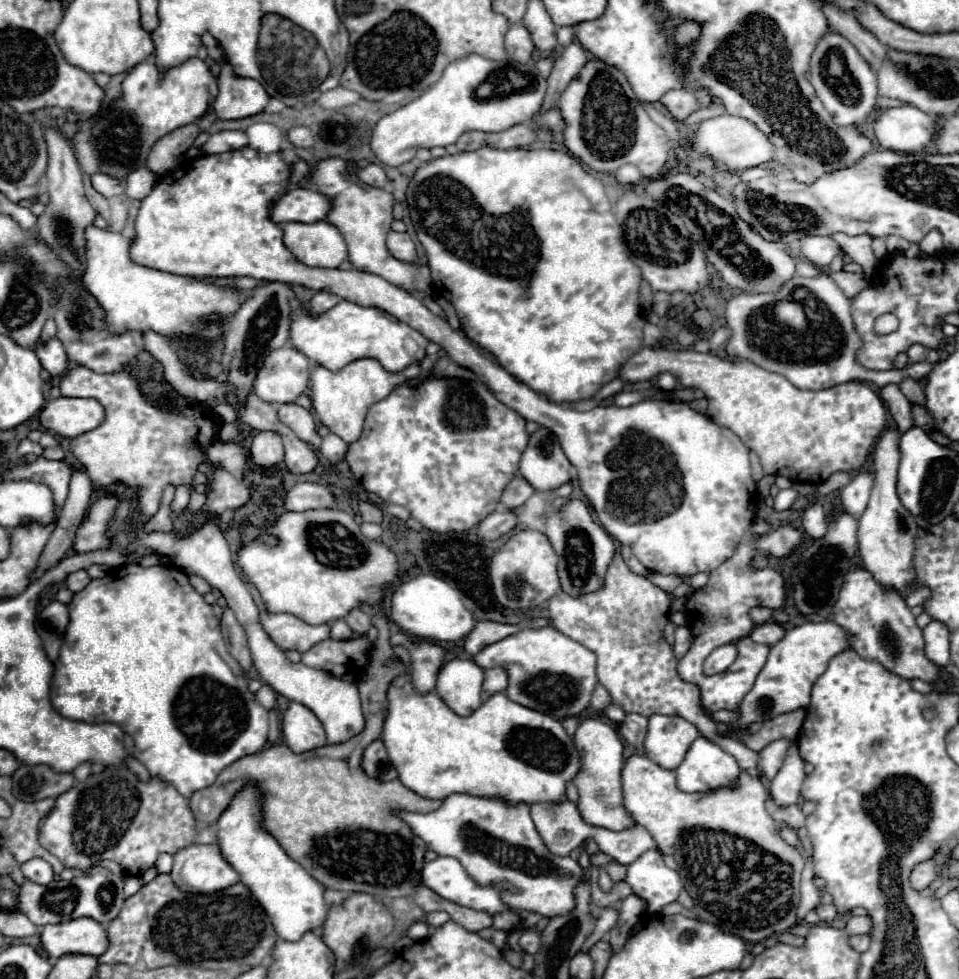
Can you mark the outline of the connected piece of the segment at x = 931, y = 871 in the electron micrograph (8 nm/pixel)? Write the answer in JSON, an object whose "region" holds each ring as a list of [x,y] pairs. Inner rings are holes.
{"region":[[[926,860],[926,862],[918,864],[918,866],[912,870],[910,882],[912,882],[912,888],[916,888],[916,890],[926,890],[936,878],[938,878],[936,862],[934,862],[934,860]]]}

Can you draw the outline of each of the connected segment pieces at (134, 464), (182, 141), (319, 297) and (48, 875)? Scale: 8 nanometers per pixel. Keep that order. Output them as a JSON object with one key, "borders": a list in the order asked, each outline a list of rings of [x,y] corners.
{"borders":[[[[76,366],[60,378],[60,392],[62,396],[96,398],[104,406],[104,424],[92,432],[72,438],[70,450],[84,464],[96,486],[108,486],[112,482],[138,486],[140,514],[144,518],[152,518],[156,514],[166,484],[190,486],[192,476],[206,458],[208,444],[212,444],[218,434],[218,424],[210,408],[190,406],[186,414],[178,416],[146,404],[138,382],[130,376],[128,368],[116,374],[96,374],[84,366]]],[[[188,124],[188,126],[174,130],[172,134],[164,136],[160,142],[154,144],[146,166],[152,172],[156,172],[158,176],[166,176],[168,172],[172,172],[176,168],[178,156],[194,144],[198,134],[200,134],[198,124]]],[[[320,290],[320,292],[316,292],[314,294],[314,298],[310,300],[310,310],[312,312],[326,312],[326,310],[330,310],[332,306],[336,306],[340,302],[340,296],[336,296],[336,294],[332,294],[332,292],[328,292],[328,290]]],[[[32,858],[32,860],[26,860],[22,866],[20,866],[22,874],[32,880],[32,882],[38,882],[38,884],[50,884],[52,878],[54,878],[54,872],[52,872],[52,866],[46,862],[46,860],[40,860],[40,858]]]]}

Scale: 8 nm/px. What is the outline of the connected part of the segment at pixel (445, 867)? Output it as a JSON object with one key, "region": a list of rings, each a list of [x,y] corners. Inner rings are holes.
{"region":[[[436,858],[432,862],[428,862],[422,870],[422,882],[432,888],[436,894],[440,894],[442,898],[450,900],[450,902],[456,902],[460,906],[466,906],[466,908],[472,908],[472,910],[482,910],[482,912],[488,912],[490,916],[498,914],[498,912],[504,912],[508,906],[504,904],[502,900],[502,894],[504,892],[518,892],[514,884],[508,884],[506,880],[502,882],[496,882],[496,884],[488,884],[488,886],[480,886],[476,884],[468,872],[462,868],[462,864],[456,860],[456,858]]]}

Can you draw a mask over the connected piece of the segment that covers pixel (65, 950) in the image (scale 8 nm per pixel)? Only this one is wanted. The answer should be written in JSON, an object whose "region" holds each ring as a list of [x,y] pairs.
{"region":[[[76,918],[60,924],[46,924],[40,936],[42,950],[50,958],[64,954],[100,956],[108,948],[106,926],[92,918]]]}

